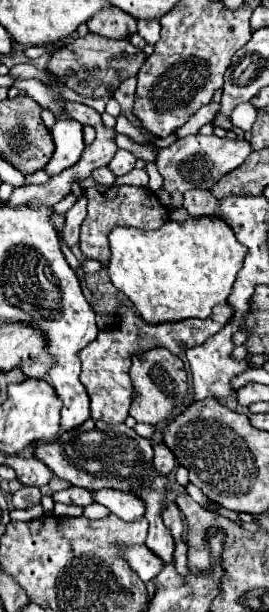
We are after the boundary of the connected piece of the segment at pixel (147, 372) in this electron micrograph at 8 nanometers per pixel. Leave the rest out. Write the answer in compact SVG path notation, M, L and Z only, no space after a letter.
M153 348L143 356L135 356L131 366L131 380L137 390L137 398L131 404L131 416L137 422L147 422L147 424L167 422L173 410L177 406L183 406L189 396L185 366L177 356L171 356L171 352L165 348Z

